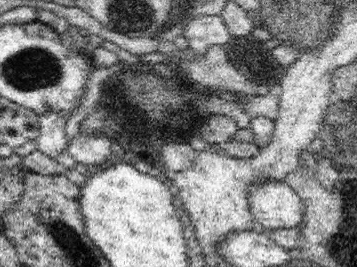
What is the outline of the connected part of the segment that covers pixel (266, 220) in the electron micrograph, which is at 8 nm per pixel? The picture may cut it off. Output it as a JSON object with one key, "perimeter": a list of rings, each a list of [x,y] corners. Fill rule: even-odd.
{"perimeter":[[[283,181],[252,186],[250,208],[254,224],[269,233],[300,227],[303,222],[301,198]]]}

